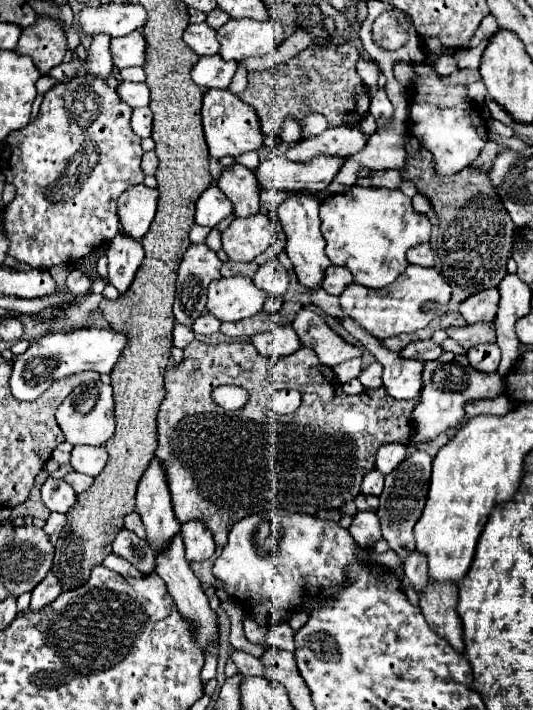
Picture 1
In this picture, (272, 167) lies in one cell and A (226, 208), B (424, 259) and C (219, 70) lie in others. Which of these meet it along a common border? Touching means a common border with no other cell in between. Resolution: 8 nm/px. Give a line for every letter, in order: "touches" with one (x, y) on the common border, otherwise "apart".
A: apart
B: apart
C: apart

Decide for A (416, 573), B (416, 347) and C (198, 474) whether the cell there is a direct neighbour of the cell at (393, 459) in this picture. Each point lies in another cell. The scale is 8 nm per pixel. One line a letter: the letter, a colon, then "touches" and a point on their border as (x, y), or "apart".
A: apart
B: apart
C: touches (381, 446)

